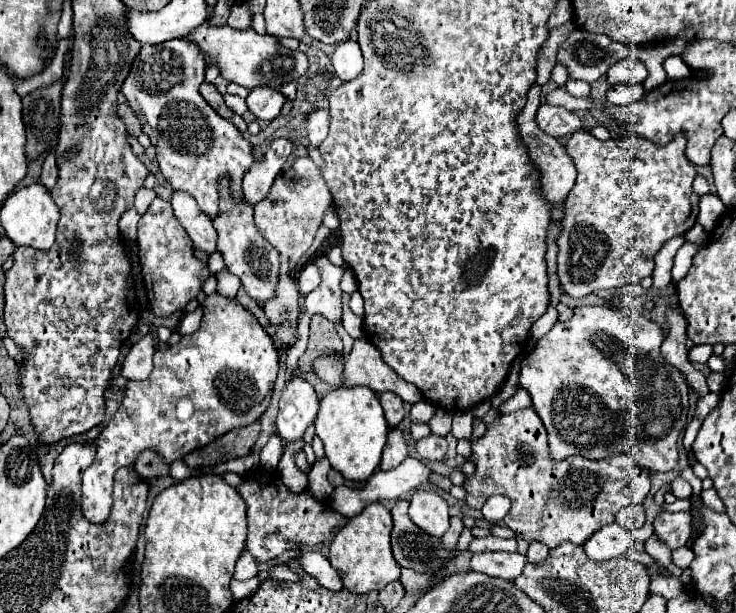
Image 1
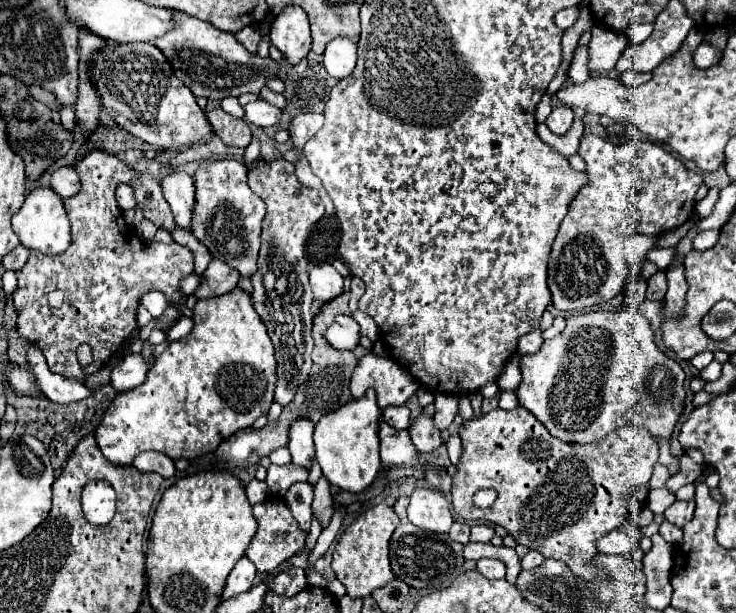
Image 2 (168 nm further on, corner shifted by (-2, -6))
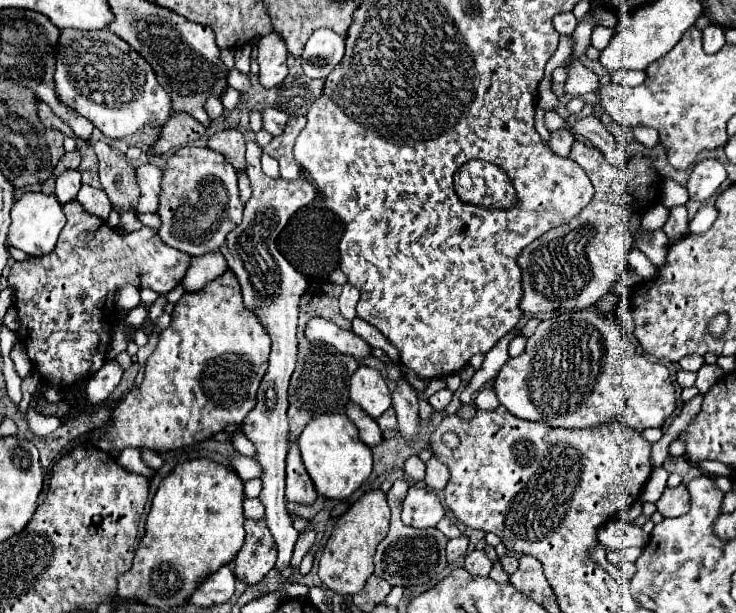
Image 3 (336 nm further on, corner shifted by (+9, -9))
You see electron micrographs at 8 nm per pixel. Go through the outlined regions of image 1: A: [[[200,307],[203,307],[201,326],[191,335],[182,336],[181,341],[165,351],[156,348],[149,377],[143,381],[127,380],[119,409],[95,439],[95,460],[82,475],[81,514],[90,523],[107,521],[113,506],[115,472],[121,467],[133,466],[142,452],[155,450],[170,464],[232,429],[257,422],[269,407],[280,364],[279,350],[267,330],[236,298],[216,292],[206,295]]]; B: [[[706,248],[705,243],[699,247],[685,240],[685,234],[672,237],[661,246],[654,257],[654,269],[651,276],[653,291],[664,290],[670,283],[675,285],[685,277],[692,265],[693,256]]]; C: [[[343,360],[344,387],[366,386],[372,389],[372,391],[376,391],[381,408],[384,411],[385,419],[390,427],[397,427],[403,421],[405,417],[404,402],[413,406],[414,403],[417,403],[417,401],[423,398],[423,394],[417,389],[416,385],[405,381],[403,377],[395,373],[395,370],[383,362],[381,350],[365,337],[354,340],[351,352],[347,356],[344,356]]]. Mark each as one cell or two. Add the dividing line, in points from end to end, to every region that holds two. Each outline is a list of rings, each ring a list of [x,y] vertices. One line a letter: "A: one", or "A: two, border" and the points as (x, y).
A: one
B: two, border (685, 240), (673, 257), (671, 267), (671, 280), (673, 282)
C: two, border (378, 394), (383, 391), (390, 391), (395, 393), (403, 402)

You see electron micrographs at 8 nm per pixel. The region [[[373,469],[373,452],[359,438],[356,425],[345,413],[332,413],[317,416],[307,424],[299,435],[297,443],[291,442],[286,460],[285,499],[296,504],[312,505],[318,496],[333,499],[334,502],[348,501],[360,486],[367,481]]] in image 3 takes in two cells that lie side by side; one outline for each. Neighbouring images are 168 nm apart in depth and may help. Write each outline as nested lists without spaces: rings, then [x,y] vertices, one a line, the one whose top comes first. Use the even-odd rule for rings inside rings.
[[[345,413],[323,414],[312,419],[299,435],[297,443],[302,463],[314,488],[324,498],[332,498],[334,502],[348,501],[371,476],[373,452],[359,438],[356,425],[352,424]]]
[[[291,442],[286,460],[285,499],[287,502],[312,505],[318,496],[310,475],[302,463],[298,443]]]

